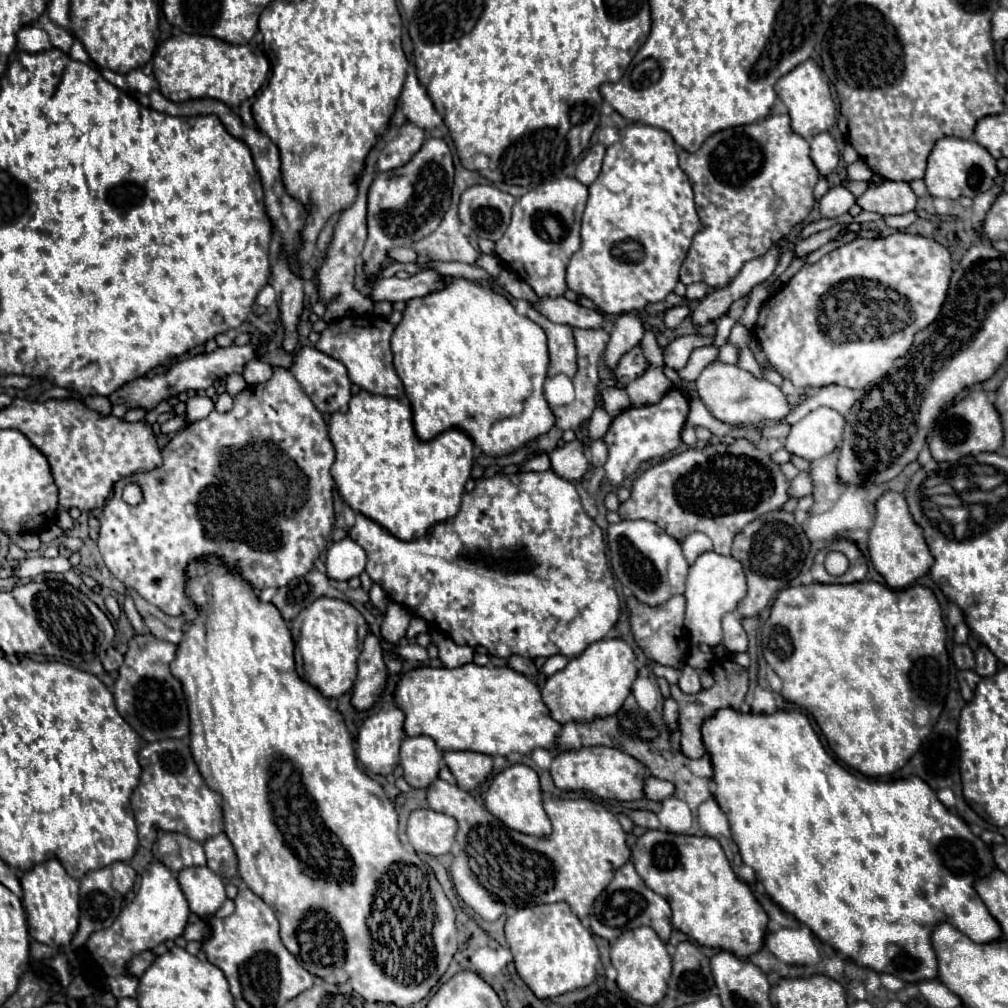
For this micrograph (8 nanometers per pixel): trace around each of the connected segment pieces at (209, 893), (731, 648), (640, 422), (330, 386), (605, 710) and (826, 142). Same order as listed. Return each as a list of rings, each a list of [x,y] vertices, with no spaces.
[[[185,867],[177,875],[179,885],[189,901],[191,913],[199,917],[215,915],[227,899],[223,879],[205,867]]]
[[[735,613],[723,617],[723,645],[729,653],[747,651],[747,635],[741,627],[741,619]]]
[[[671,387],[661,397],[661,401],[653,405],[623,409],[611,421],[611,427],[603,437],[603,443],[607,445],[607,451],[609,451],[607,461],[603,465],[605,479],[611,485],[621,485],[627,473],[635,473],[641,467],[641,463],[677,449],[681,443],[681,429],[687,421],[687,413],[689,413],[689,397],[677,387]]]
[[[301,347],[293,359],[291,373],[297,377],[301,389],[309,395],[309,399],[321,413],[347,411],[347,403],[351,399],[351,379],[341,361],[317,351],[315,347]]]
[[[611,637],[591,643],[581,655],[573,657],[563,671],[557,671],[555,675],[547,677],[541,695],[543,703],[547,705],[551,717],[557,723],[561,725],[569,721],[591,723],[593,719],[615,715],[623,707],[627,695],[631,693],[635,677],[637,677],[637,667],[633,649],[623,639]]]
[[[819,133],[811,139],[811,159],[823,177],[829,177],[835,171],[839,163],[839,151],[829,133]]]

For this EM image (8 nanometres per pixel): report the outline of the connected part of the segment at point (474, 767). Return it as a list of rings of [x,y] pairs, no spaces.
[[[447,751],[445,763],[455,775],[459,787],[467,791],[475,789],[481,781],[485,781],[493,769],[493,759],[485,753],[475,751]]]

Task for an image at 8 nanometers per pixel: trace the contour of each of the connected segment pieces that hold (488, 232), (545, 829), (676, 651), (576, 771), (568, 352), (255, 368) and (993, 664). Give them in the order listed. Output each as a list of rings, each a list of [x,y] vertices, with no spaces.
[[[473,185],[463,191],[459,201],[459,221],[477,237],[497,241],[511,221],[515,197],[493,185]]]
[[[511,765],[505,771],[497,773],[485,795],[485,807],[491,815],[501,819],[509,829],[515,829],[519,833],[527,833],[527,835],[549,835],[551,833],[551,821],[547,813],[543,811],[539,777],[527,765]]]
[[[675,595],[667,603],[651,607],[641,603],[637,597],[627,597],[627,609],[629,609],[629,623],[637,645],[643,649],[643,653],[653,659],[659,665],[667,667],[681,667],[687,651],[687,633],[683,627],[683,615],[685,615],[685,597]]]
[[[581,747],[575,751],[563,751],[553,757],[549,771],[559,789],[569,791],[583,789],[599,795],[601,799],[615,799],[615,801],[641,799],[643,781],[649,775],[649,771],[639,761],[613,747]]]
[[[535,307],[527,309],[527,317],[535,321],[537,325],[543,327],[547,333],[549,341],[549,375],[555,373],[565,373],[569,377],[575,375],[577,371],[577,353],[575,353],[575,341],[573,341],[573,331],[569,325],[559,325],[545,315],[541,315]]]
[[[255,359],[255,361],[249,361],[245,365],[245,371],[243,371],[243,377],[247,381],[247,385],[257,385],[257,383],[265,383],[269,381],[273,375],[273,367],[261,359]]]
[[[981,645],[977,651],[975,651],[975,661],[977,661],[977,667],[975,671],[981,675],[981,677],[989,677],[997,671],[997,657],[989,651],[989,647]]]

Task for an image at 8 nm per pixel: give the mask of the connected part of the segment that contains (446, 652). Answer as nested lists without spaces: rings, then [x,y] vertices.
[[[435,633],[433,641],[439,647],[439,657],[441,657],[445,667],[459,667],[459,665],[465,665],[465,663],[473,661],[473,653],[475,653],[473,647],[457,645],[445,633]]]

